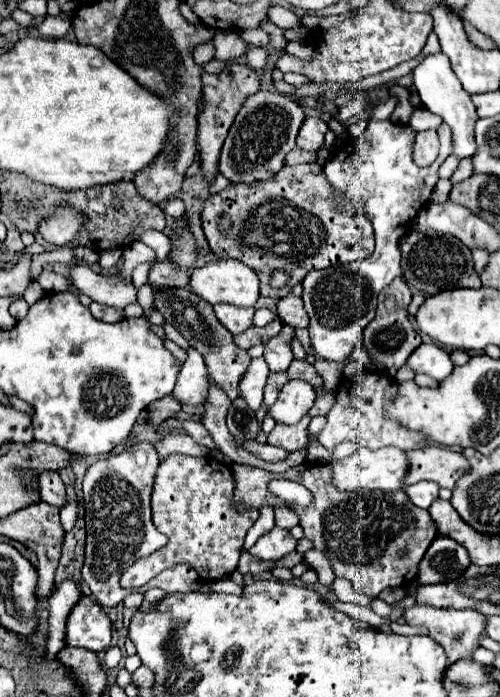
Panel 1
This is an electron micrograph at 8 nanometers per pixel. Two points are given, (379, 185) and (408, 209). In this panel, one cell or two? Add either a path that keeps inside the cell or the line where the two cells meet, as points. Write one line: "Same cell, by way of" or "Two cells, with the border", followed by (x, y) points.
Same cell, by way of (392, 200)

